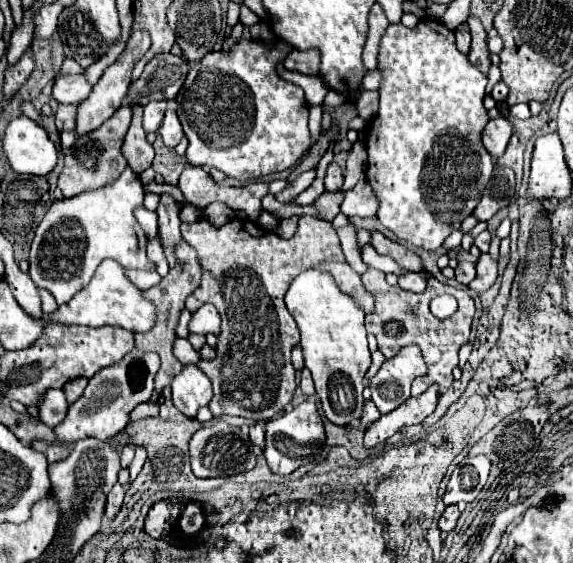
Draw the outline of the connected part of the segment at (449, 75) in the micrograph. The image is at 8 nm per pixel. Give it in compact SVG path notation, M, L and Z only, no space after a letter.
M423 19L423 21L419 21L419 25L415 29L407 29L401 23L399 25L389 25L387 33L381 39L379 69L383 71L383 83L381 83L381 89L379 89L381 105L379 105L377 117L367 127L367 141L365 141L367 153L369 153L367 181L369 181L369 185L373 187L377 199L379 199L377 217L379 217L381 225L391 229L399 239L405 239L411 245L417 245L417 247L423 247L423 249L439 249L443 245L443 241L451 235L451 231L459 229L463 219L473 213L473 209L477 207L477 199L481 199L483 189L485 189L485 185L487 185L487 181L491 179L491 173L493 173L493 157L489 155L489 151L485 151L485 145L481 143L481 131L485 129L485 125L489 121L487 109L483 107L487 75L477 71L477 67L473 67L473 63L469 63L467 55L459 53L459 49L455 47L455 33L451 29L447 29L441 21L435 21L435 19Z

